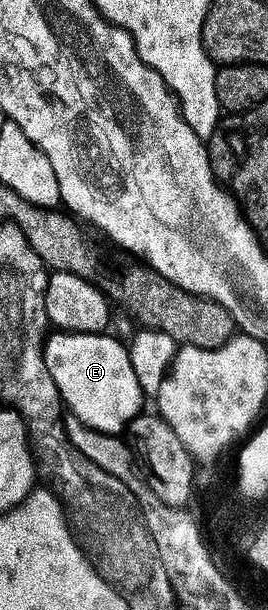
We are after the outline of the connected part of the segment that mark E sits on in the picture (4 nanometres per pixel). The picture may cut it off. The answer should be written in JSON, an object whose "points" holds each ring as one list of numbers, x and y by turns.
{"points":[[53,333,45,340,45,364,61,394,61,401,74,418,88,428,101,434,122,436,132,426,134,420,145,410,147,394,139,385,132,364,130,348,119,340,112,339,109,333,100,335,75,335,72,333]]}

